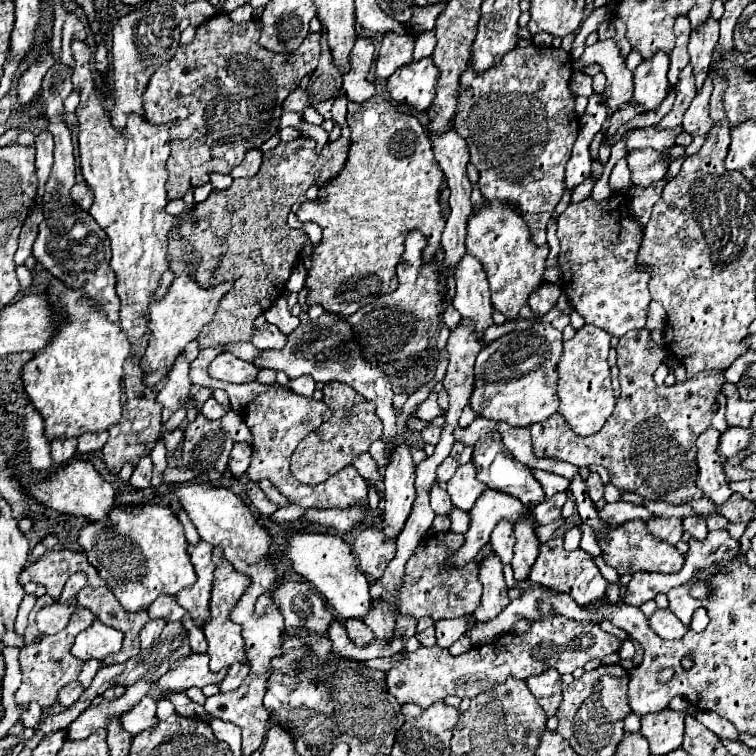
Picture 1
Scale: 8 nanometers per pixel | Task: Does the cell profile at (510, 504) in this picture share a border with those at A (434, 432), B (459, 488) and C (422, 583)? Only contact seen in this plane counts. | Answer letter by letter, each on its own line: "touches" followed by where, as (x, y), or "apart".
A: apart
B: touches (476, 500)
C: touches (453, 553)

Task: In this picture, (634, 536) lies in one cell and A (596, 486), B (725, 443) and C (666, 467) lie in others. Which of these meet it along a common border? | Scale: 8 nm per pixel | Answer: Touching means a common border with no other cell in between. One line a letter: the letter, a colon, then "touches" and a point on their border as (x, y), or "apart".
A: apart
B: apart
C: apart

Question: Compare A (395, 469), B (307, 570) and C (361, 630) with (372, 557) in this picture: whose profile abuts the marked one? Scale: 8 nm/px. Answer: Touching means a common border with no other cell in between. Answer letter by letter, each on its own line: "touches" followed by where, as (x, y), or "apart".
A: touches (385, 535)
B: touches (358, 562)
C: apart

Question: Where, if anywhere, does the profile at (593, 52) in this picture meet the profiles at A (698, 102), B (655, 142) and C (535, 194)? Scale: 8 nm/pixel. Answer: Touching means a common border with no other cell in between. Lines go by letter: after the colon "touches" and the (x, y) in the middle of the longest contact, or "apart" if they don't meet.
A: apart
B: apart
C: touches (573, 65)

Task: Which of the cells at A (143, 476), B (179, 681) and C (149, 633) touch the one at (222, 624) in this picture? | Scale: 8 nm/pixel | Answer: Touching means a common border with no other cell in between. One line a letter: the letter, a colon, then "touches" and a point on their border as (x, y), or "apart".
A: apart
B: touches (211, 668)
C: apart

